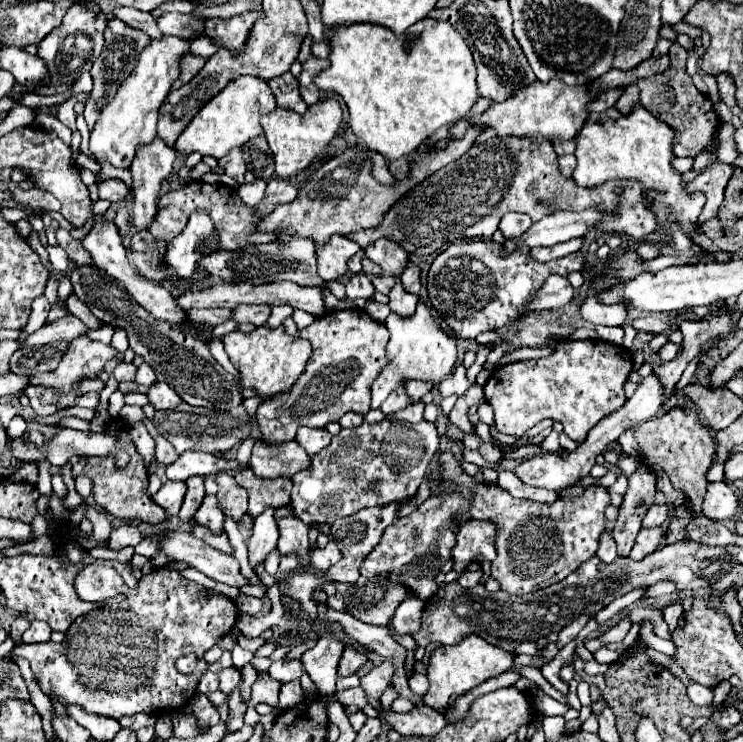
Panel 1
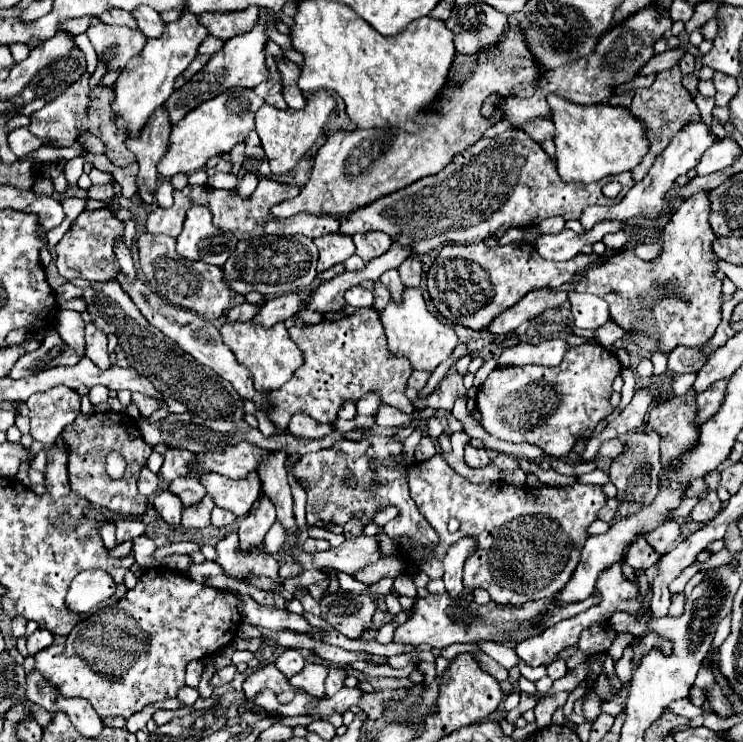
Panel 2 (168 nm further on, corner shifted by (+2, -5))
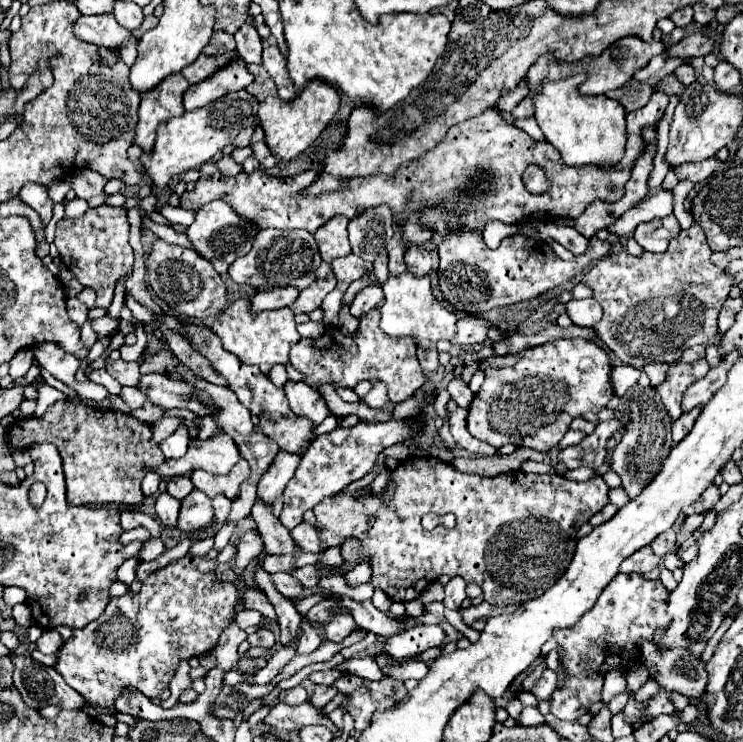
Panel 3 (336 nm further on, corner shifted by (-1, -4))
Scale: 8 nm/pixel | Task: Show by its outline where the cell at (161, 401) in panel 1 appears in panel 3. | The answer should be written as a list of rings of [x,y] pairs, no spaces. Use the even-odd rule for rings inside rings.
[[[123,388],[121,390],[121,394],[119,394],[119,398],[123,400],[123,402],[127,402],[129,404],[129,408],[141,408],[143,404],[145,404],[145,400],[147,400],[147,396],[143,394],[143,392],[139,392],[137,388]]]

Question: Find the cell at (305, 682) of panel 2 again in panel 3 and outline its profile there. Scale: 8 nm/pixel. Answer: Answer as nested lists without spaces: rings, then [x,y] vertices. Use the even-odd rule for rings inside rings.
[[[301,686],[291,688],[291,690],[285,690],[285,692],[279,694],[279,702],[285,702],[285,704],[289,704],[289,706],[299,706],[299,704],[303,704],[305,700],[307,700],[307,692],[305,692],[305,688],[301,688]]]

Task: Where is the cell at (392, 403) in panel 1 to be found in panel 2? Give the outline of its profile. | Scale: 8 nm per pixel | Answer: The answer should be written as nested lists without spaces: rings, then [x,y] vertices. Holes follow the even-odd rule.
[[[372,307],[358,309],[354,315],[348,315],[340,321],[322,321],[312,327],[294,325],[288,331],[292,341],[304,353],[304,365],[284,387],[268,395],[268,407],[258,407],[258,411],[264,413],[280,433],[288,431],[288,423],[294,413],[304,413],[318,423],[332,425],[336,421],[338,409],[344,403],[348,401],[358,403],[366,393],[380,393],[384,405],[396,407],[402,413],[412,415],[414,405],[406,397],[408,377],[412,375],[412,367],[408,359],[396,359],[388,355],[380,315]],[[348,391],[350,391],[350,399],[346,397]]]

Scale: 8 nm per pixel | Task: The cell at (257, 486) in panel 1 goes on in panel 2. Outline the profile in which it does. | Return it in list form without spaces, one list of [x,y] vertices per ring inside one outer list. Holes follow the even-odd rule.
[[[256,471],[248,475],[248,479],[228,479],[218,473],[206,473],[200,481],[218,507],[230,509],[238,517],[246,517],[252,505],[262,497],[262,481]]]

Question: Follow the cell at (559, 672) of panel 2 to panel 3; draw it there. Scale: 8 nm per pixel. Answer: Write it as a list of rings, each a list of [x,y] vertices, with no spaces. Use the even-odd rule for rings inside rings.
[[[547,668],[547,670],[541,674],[541,678],[535,682],[535,686],[531,688],[531,694],[533,694],[539,702],[549,700],[549,696],[551,696],[553,690],[555,690],[555,682],[557,682],[557,674]]]

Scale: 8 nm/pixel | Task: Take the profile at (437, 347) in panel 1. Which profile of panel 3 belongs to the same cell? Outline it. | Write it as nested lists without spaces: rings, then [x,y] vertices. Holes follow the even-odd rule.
[[[405,270],[399,276],[391,276],[387,278],[387,282],[381,286],[385,292],[385,304],[381,308],[381,322],[379,328],[389,334],[389,336],[411,336],[413,330],[413,338],[423,338],[427,336],[427,340],[415,340],[421,346],[433,346],[439,340],[449,340],[457,326],[457,314],[447,310],[435,296],[431,290],[431,282],[429,276],[415,276],[409,270]]]

